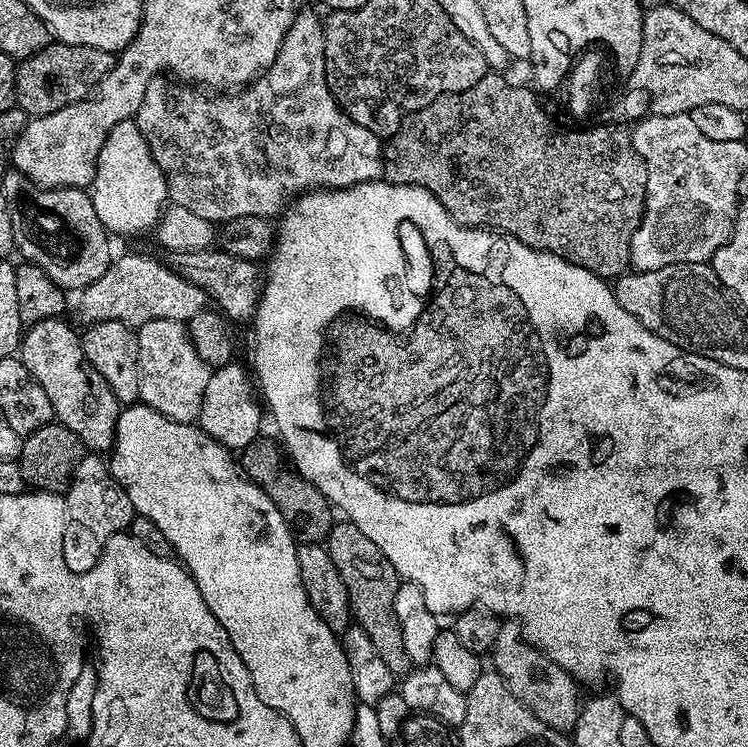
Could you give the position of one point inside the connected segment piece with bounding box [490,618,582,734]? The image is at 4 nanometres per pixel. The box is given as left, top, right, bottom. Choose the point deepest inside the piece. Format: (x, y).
(549, 692)

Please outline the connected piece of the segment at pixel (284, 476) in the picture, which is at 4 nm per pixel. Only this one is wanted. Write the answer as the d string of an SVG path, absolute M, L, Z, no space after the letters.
M258 438L250 442L250 446L239 453L238 468L248 479L260 485L260 489L272 499L274 506L278 506L282 518L292 529L297 541L305 544L324 544L327 541L334 523L333 505L329 504L328 499L309 480L305 480L299 472L289 467L285 453L275 439Z

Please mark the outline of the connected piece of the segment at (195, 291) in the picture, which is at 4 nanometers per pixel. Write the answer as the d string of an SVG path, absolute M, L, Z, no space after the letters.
M117 255L106 274L83 289L79 296L80 320L84 326L103 320L117 320L129 326L139 326L158 318L186 322L210 304L210 297L203 288L180 275L175 267L167 268L152 256Z

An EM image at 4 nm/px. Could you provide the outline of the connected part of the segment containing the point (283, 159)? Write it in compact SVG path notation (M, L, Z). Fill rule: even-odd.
M294 26L286 34L286 38L276 55L276 61L261 76L256 77L251 84L239 89L235 94L209 94L199 87L189 86L183 82L177 82L175 79L165 78L163 75L155 76L150 82L150 86L146 88L146 94L142 94L142 106L138 106L134 119L142 138L146 138L146 142L150 146L150 154L154 154L154 162L158 162L158 166L166 178L171 203L186 206L186 210L198 214L198 218L206 218L213 222L227 222L238 218L250 218L251 216L276 218L283 213L290 197L297 190L349 188L355 184L364 184L367 180L375 180L381 175L381 137L375 136L370 130L366 130L366 126L358 126L358 122L350 119L344 109L340 107L340 103L333 98L332 92L328 88L323 27L300 27Z

